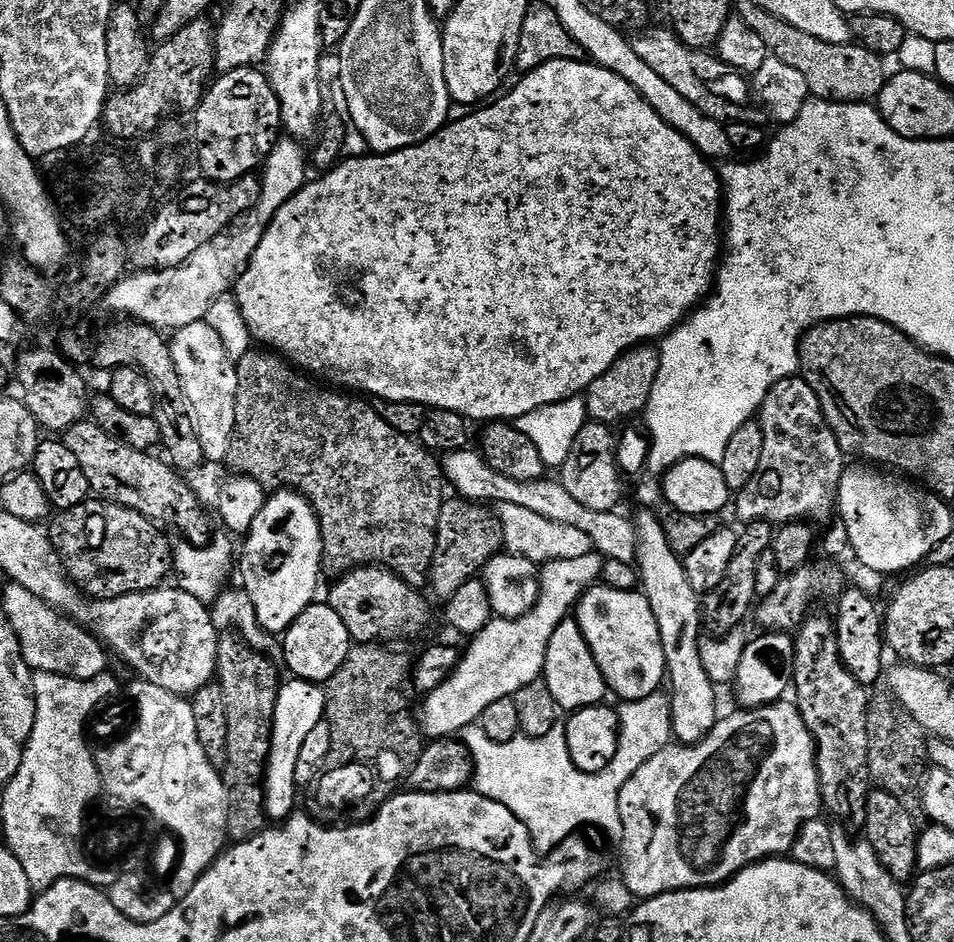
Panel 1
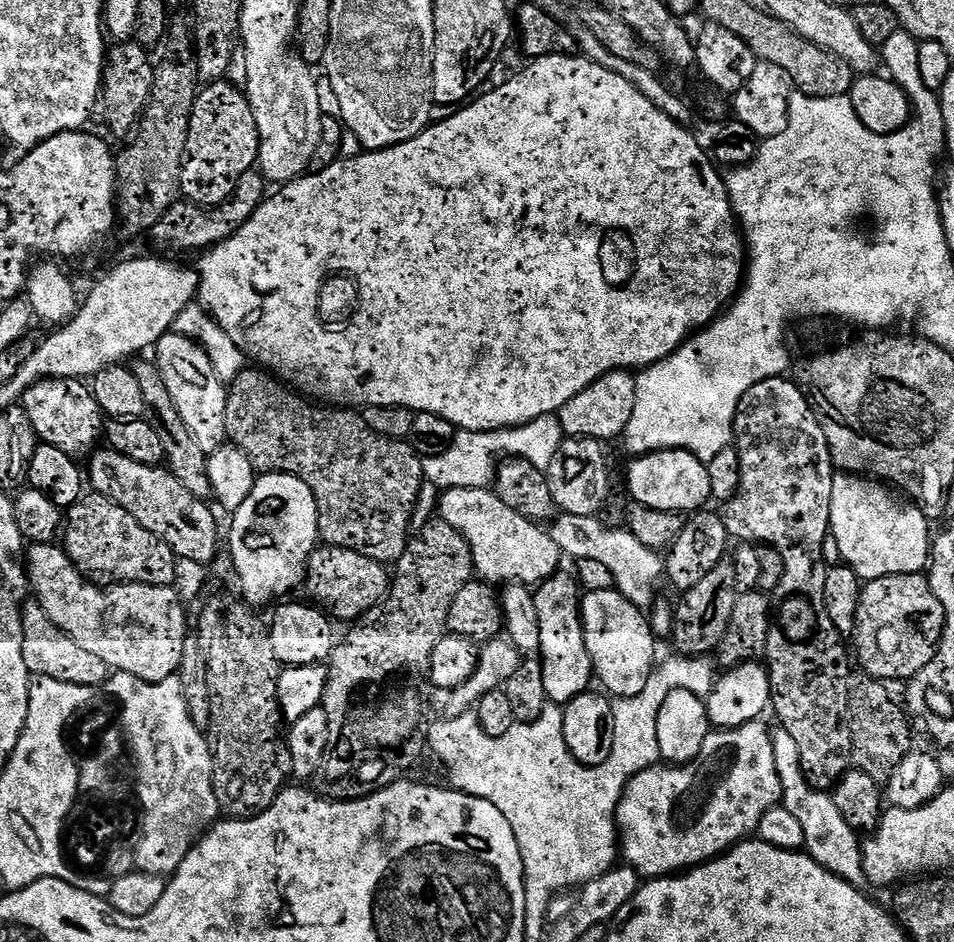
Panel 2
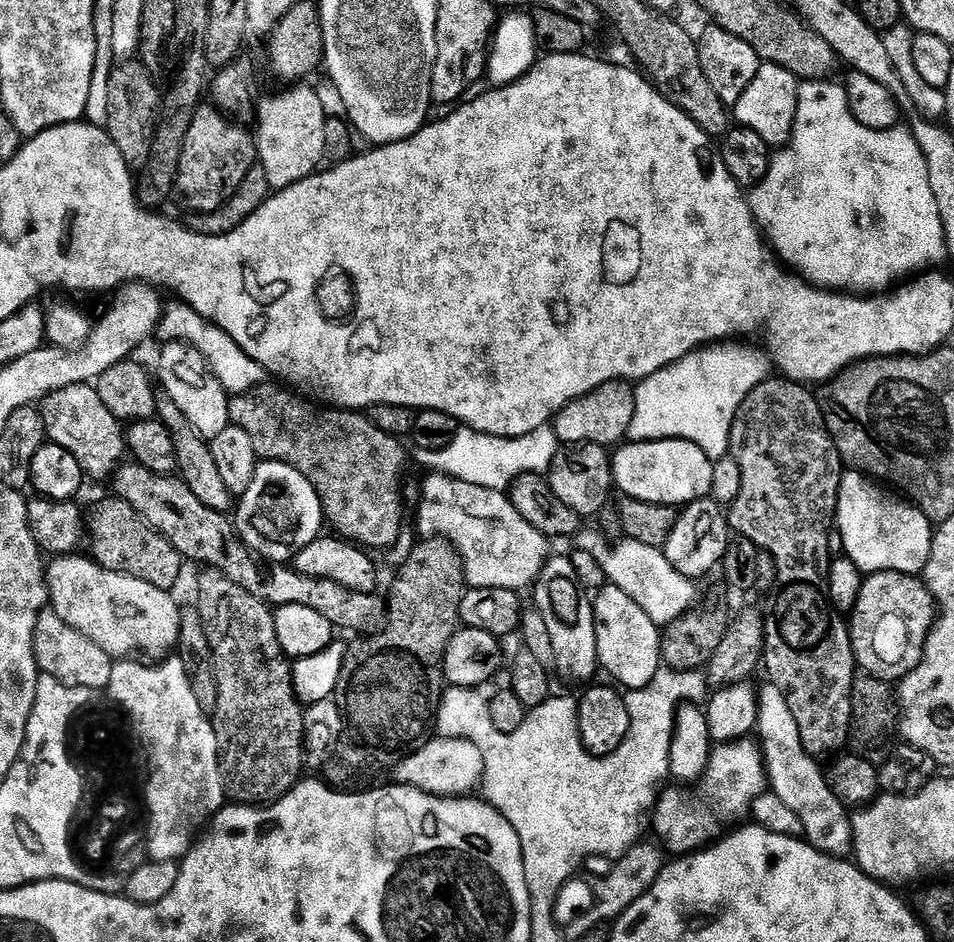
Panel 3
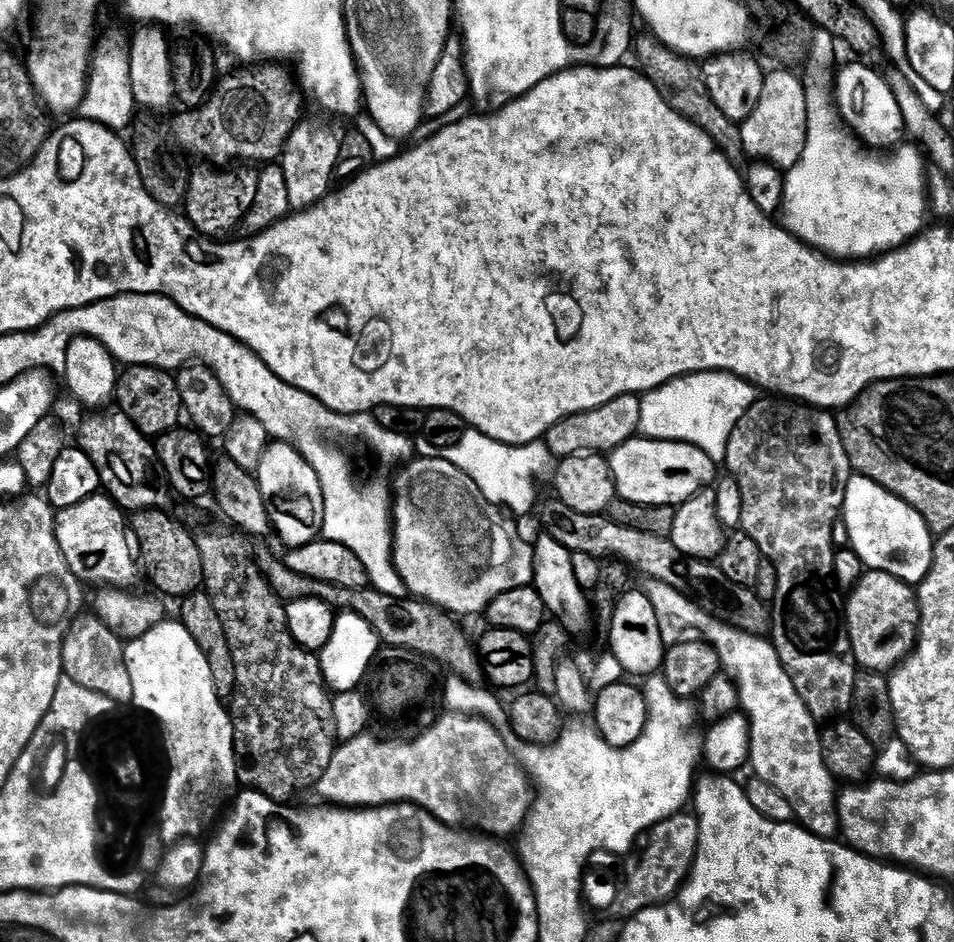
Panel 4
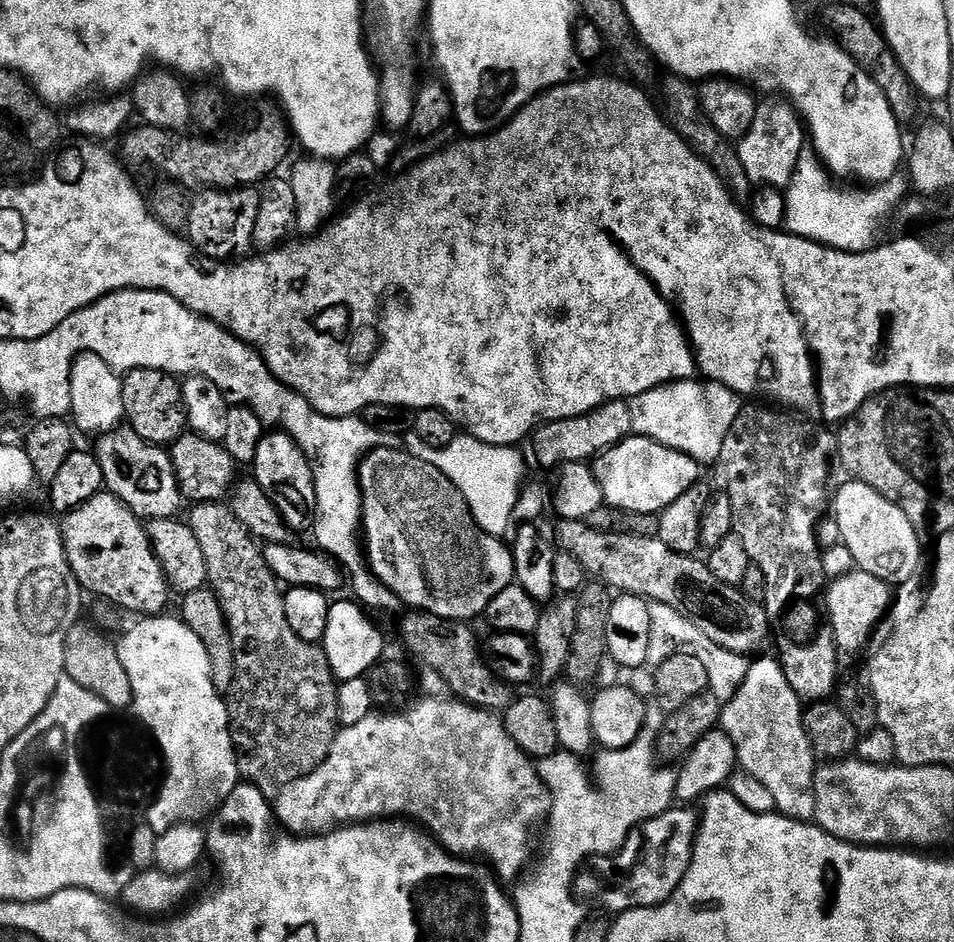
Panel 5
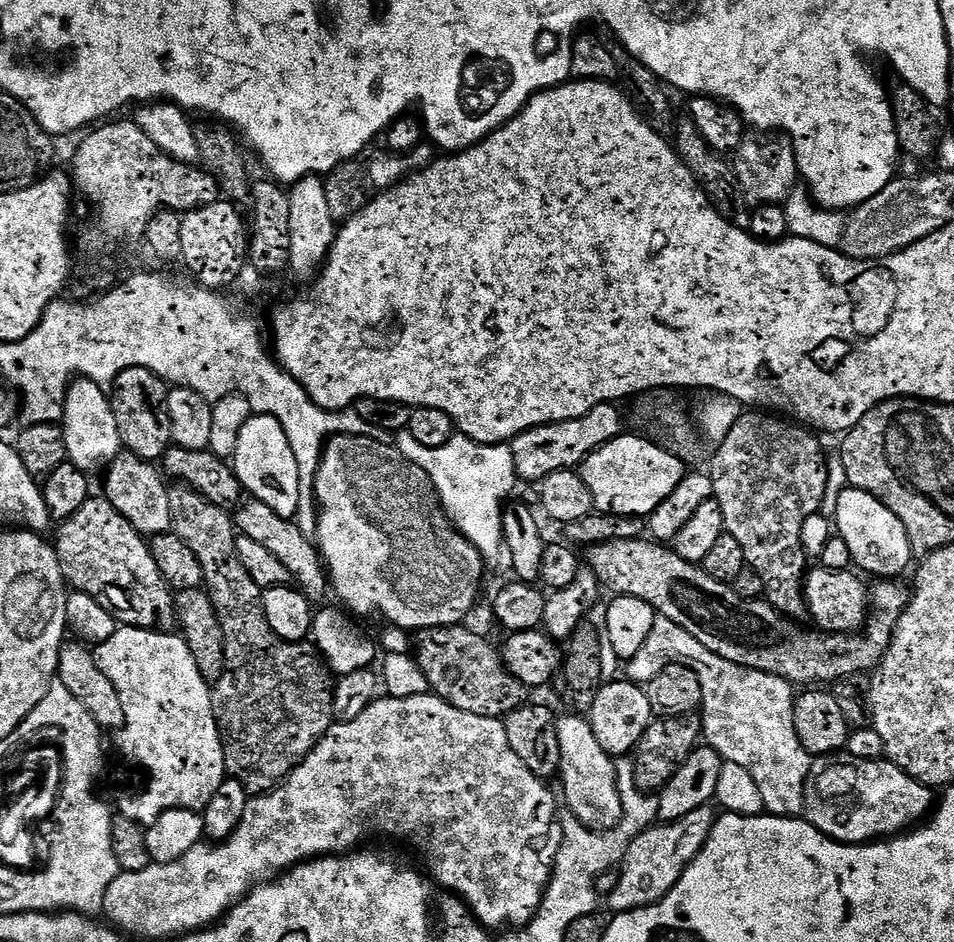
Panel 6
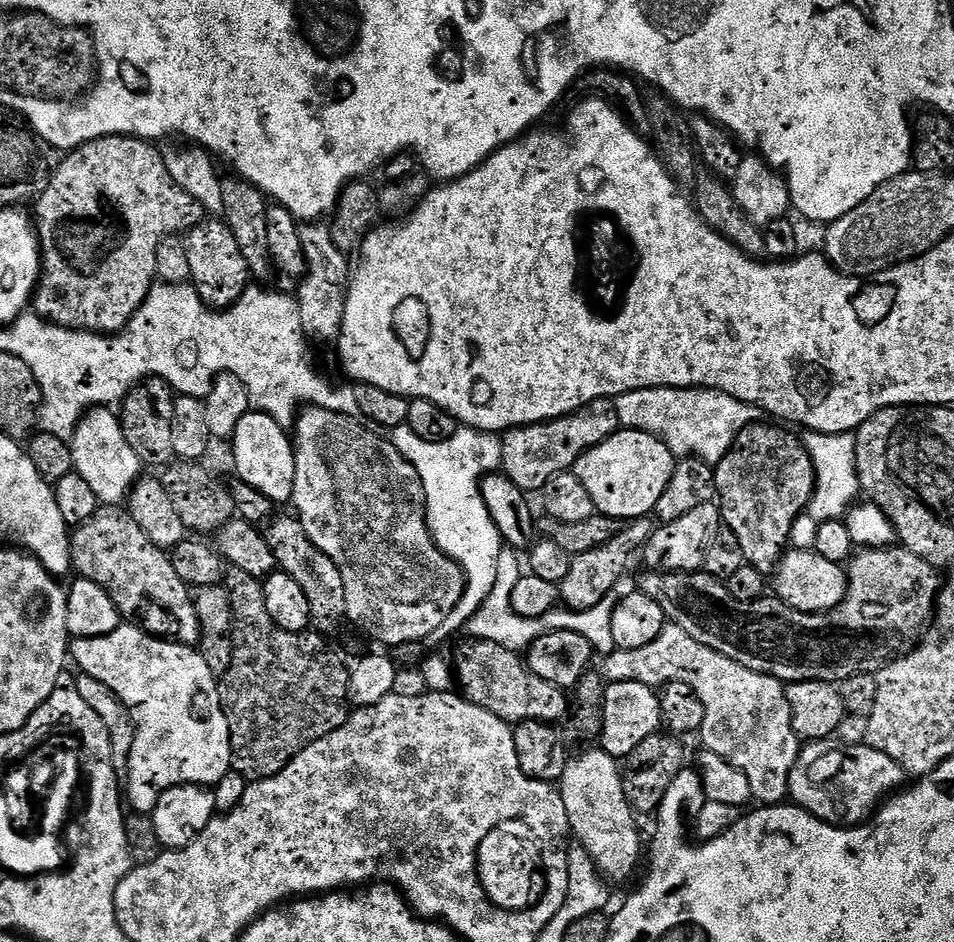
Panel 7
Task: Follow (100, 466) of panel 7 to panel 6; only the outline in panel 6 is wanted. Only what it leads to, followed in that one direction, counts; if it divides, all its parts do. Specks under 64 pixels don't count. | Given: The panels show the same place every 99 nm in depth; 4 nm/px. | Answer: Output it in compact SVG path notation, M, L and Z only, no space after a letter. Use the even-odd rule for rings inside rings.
M76 378L67 388L67 393L62 400L62 407L64 406L62 427L67 455L77 465L101 464L104 466L121 455L122 445L118 422L112 409L109 393L104 392L107 391L96 382Z

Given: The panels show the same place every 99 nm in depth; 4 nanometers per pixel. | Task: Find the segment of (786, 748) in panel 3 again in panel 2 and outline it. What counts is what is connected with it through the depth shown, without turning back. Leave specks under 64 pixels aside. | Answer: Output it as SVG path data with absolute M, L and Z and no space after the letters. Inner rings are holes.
M777 751L775 753L775 767L778 769L778 772L780 770L780 780L784 783L783 807L788 808L790 814L794 814L794 818L798 818L798 822L802 822L804 848L807 855L811 856L813 860L818 861L826 871L833 872L836 876L841 876L842 879L847 880L853 888L857 890L863 889L866 884L866 877L864 874L862 840L858 833L852 829L850 822L846 822L846 818L842 818L842 810L838 810L838 806L832 801L832 797L827 791L814 788L810 785L809 778L801 768L801 763L795 751Z

